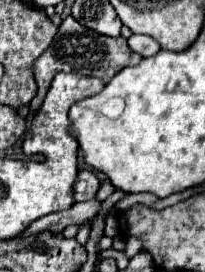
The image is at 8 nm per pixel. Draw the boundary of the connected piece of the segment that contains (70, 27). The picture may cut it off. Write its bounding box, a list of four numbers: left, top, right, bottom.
[30,16,142,112]

